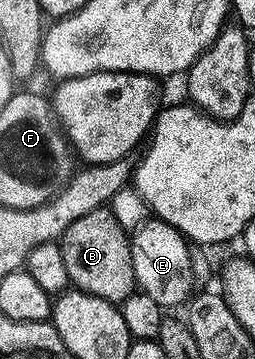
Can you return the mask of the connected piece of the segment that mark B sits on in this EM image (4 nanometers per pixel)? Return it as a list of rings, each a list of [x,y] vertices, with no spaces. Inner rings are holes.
[[[109,206],[98,207],[79,217],[60,238],[64,269],[68,269],[71,288],[120,305],[136,290],[132,269],[132,249],[127,228],[116,221]]]

